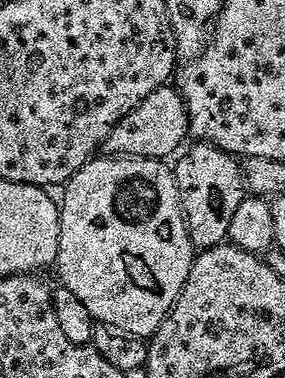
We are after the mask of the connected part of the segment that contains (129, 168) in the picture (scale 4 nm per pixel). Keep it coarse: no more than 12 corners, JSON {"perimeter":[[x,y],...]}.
{"perimeter":[[105,155],[64,190],[55,272],[152,338],[195,260],[174,170]]}

